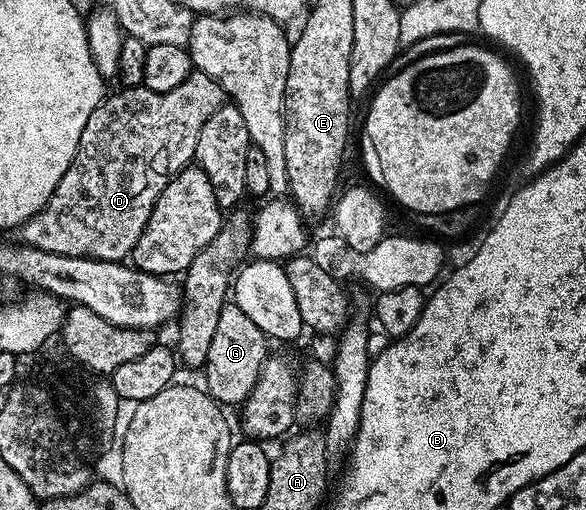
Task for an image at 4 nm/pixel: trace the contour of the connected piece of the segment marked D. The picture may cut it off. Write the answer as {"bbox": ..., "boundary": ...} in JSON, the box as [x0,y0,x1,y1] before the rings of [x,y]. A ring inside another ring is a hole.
{"bbox":[18,70,226,263],"boundary":[[[193,70],[192,75],[186,77],[186,81],[182,81],[182,85],[178,85],[178,89],[170,89],[170,93],[154,93],[142,85],[139,87],[124,87],[119,90],[114,92],[113,95],[111,92],[96,106],[94,113],[90,113],[90,121],[86,121],[86,129],[82,129],[82,137],[78,141],[78,149],[74,153],[74,161],[68,166],[66,173],[62,173],[62,181],[58,181],[50,201],[41,211],[34,213],[34,217],[30,217],[18,229],[18,235],[24,238],[21,240],[27,246],[37,247],[46,253],[58,253],[59,255],[82,257],[83,259],[101,259],[111,263],[127,260],[132,254],[134,245],[138,245],[138,237],[142,237],[142,233],[150,221],[150,213],[154,209],[162,189],[166,189],[166,185],[170,185],[172,178],[183,167],[189,166],[195,160],[198,133],[202,133],[202,125],[206,125],[206,121],[210,121],[210,116],[220,107],[225,106],[226,103],[226,96],[220,86],[213,79],[208,79],[206,73],[197,70]]]}

